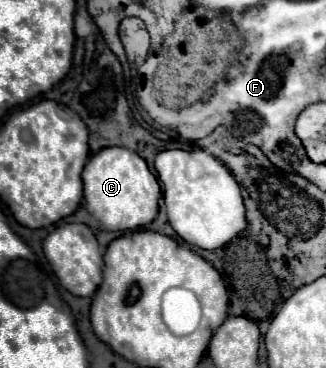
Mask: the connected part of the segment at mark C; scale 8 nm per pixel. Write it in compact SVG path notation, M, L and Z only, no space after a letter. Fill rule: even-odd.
M106 147L90 157L82 173L84 207L108 231L138 229L154 221L162 190L146 161L126 147Z

